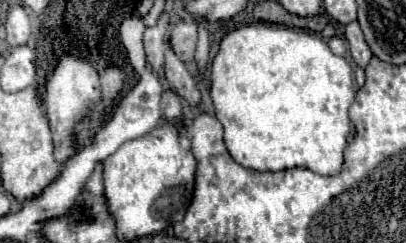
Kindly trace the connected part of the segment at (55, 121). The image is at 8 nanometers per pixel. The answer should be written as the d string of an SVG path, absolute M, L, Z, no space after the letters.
M64 53L54 71L46 77L46 95L44 95L44 107L48 111L48 119L50 119L50 127L52 127L52 137L54 137L54 145L56 145L56 159L58 161L66 161L70 159L76 149L74 149L74 135L72 135L72 127L74 123L84 117L90 109L92 103L98 101L100 97L100 89L98 89L98 73L94 71L94 65L90 63L90 59L84 59L82 55L76 53Z

